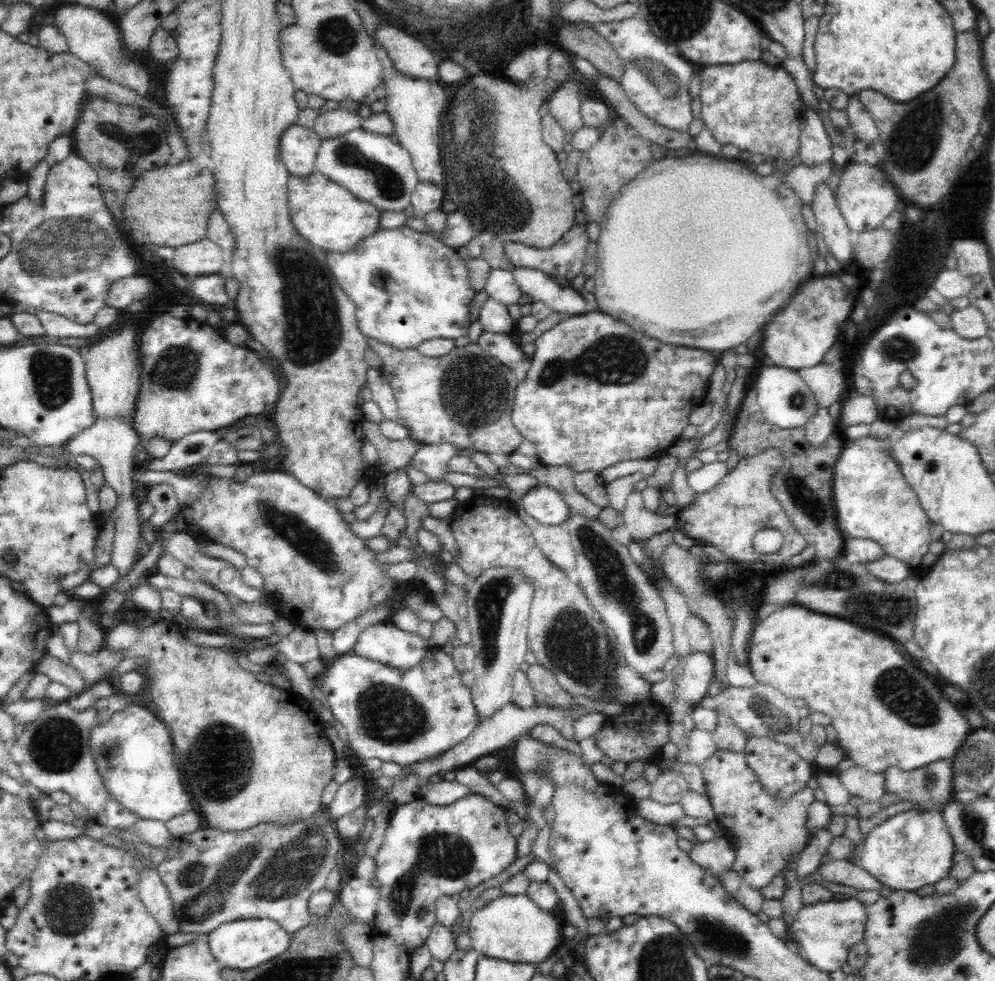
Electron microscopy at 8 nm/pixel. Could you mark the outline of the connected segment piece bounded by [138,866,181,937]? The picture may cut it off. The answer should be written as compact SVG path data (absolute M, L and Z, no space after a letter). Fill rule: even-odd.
M146 866L139 878L138 890L148 912L158 921L162 934L169 937L180 933L180 923L174 914L169 892L156 869Z

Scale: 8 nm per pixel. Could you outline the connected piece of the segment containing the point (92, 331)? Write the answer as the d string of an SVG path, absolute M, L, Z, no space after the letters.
M34 309L31 311L42 324L44 333L48 337L88 338L88 336L95 335L100 330L95 322L90 322L90 324L77 324L53 312L46 312L42 309Z

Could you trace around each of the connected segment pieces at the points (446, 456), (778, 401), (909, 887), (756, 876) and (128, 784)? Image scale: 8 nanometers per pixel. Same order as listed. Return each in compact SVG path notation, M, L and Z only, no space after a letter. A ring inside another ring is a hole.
M452 443L420 444L420 448L408 461L408 466L423 472L426 480L432 483L448 483L448 461L456 456L456 448Z
M768 362L757 371L758 376L756 376L754 386L764 418L778 430L804 427L807 420L810 420L818 410L819 404L816 395L804 382L804 379L798 376L799 371L773 363L770 366L770 364Z
M912 809L888 817L864 835L863 842L858 864L895 891L915 891L928 884L935 885L951 871L957 850L942 815L938 812L930 814L924 809Z
M717 749L700 765L707 795L716 819L725 829L724 836L737 842L735 861L731 868L755 889L764 888L772 878L781 875L788 858L798 858L811 836L806 829L807 812L817 800L810 787L794 793L788 802L772 799L748 767L744 753Z
M146 705L126 706L109 720L90 728L90 748L103 783L122 807L140 819L166 822L184 812L197 809L186 790L176 764L168 727Z

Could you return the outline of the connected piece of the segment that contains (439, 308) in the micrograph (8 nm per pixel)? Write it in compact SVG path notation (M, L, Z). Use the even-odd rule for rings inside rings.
M408 225L395 229L381 228L351 251L327 253L327 258L331 273L354 303L358 327L365 337L404 350L416 349L422 342L433 338L455 340L468 336L472 324L469 310L477 292L469 281L466 261L457 249L436 240L430 232L419 232Z

